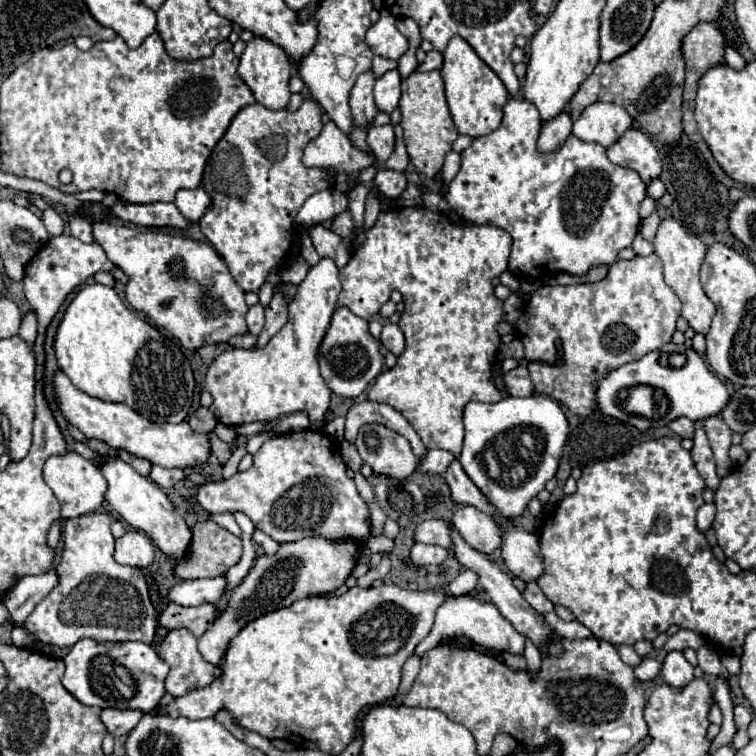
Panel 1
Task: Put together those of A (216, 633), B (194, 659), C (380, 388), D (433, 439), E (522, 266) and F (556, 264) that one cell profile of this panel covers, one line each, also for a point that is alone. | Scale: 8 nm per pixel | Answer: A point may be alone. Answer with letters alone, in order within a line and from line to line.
A
B
C D
E F

